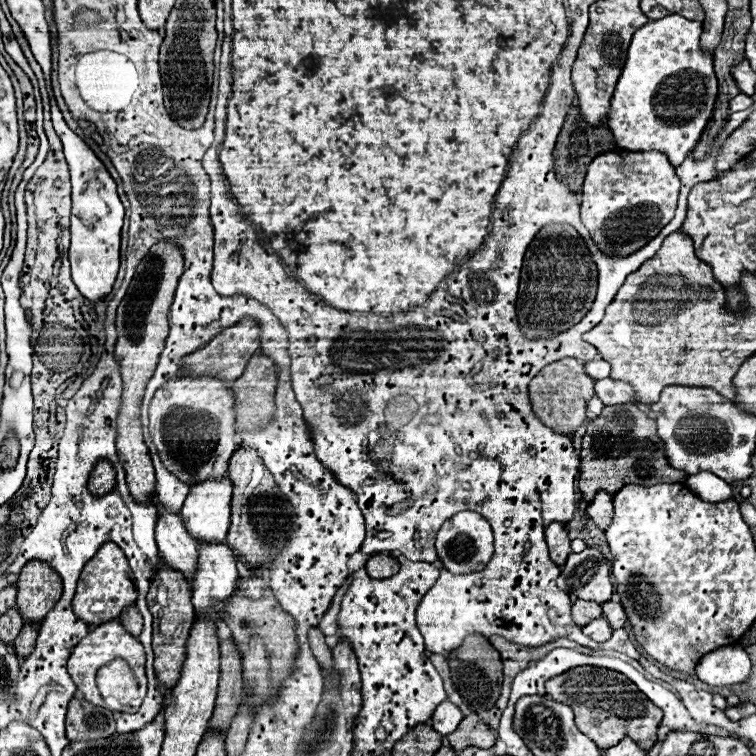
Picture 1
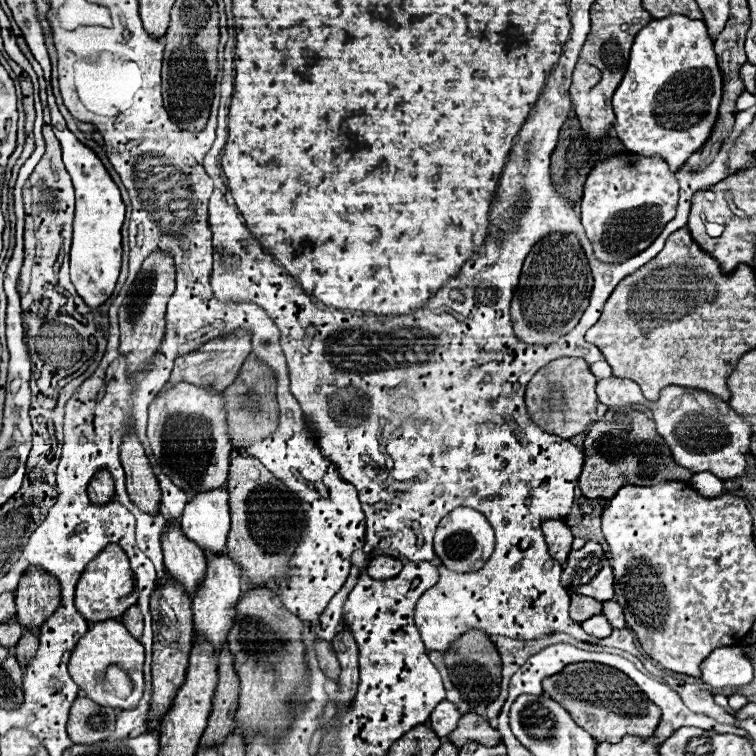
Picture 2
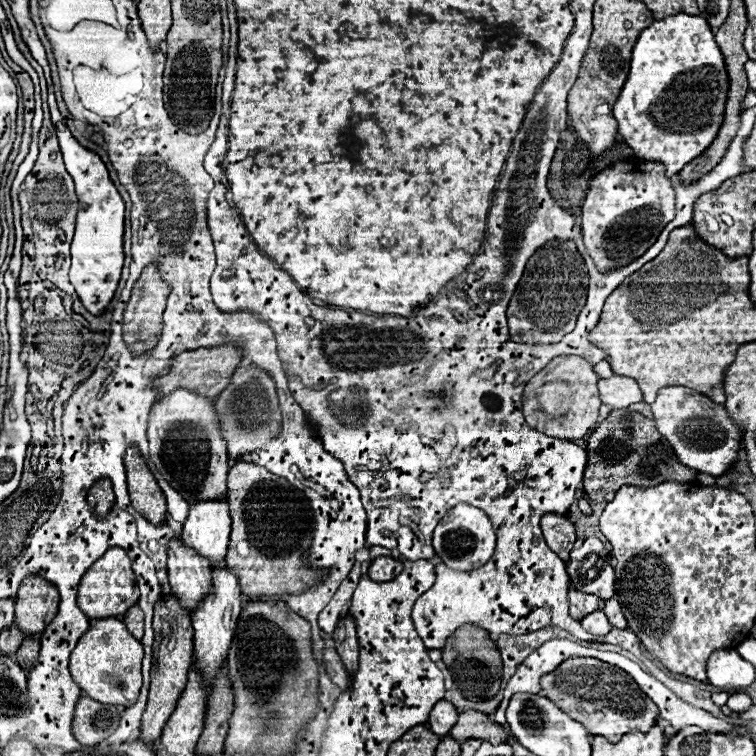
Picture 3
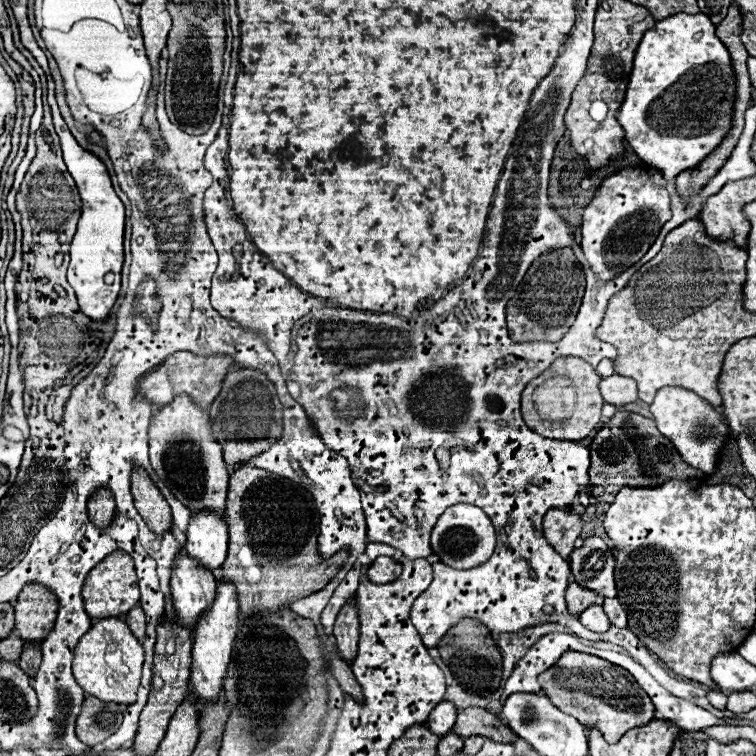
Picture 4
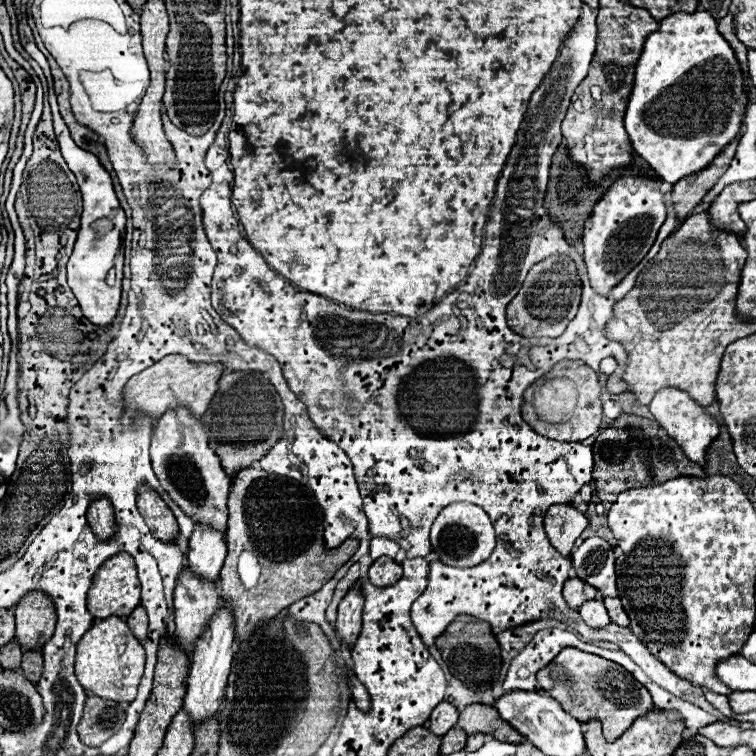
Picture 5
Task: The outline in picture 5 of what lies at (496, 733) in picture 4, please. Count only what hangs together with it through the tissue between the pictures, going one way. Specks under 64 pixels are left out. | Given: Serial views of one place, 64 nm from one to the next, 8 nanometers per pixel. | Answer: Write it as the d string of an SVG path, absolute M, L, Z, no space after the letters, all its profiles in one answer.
M470 704L464 712L460 712L458 726L466 730L468 734L474 734L476 730L484 730L484 734L492 734L500 742L524 742L526 736L522 736L516 728L512 728L508 722L504 722L496 708L486 704Z

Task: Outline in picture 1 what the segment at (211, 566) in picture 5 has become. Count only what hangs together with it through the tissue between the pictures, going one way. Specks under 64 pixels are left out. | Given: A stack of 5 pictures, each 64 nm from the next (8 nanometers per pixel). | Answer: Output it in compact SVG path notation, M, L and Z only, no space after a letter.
M224 476L224 482L196 486L180 510L188 534L198 542L224 542L230 526L230 498L232 484L228 476Z

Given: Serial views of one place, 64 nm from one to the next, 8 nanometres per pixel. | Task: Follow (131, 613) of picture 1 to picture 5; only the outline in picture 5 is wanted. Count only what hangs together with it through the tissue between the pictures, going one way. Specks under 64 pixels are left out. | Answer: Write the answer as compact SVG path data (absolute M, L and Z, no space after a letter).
M138 606L130 616L128 616L128 626L132 628L134 636L144 642L146 636L148 636L148 616L146 616L146 610L142 606Z

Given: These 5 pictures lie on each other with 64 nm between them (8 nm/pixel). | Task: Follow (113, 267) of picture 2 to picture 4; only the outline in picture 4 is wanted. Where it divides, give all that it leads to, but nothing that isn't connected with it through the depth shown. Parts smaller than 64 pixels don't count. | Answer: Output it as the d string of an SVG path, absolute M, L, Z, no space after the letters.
M54 116L54 126L60 136L64 162L68 166L68 172L76 180L80 198L82 198L82 216L78 222L76 236L70 244L70 266L68 266L68 282L76 292L80 310L98 322L108 320L110 310L118 298L120 292L120 270L124 262L124 204L116 196L110 174L106 166L100 162L98 156L78 146L78 142L72 138L66 122L62 116Z

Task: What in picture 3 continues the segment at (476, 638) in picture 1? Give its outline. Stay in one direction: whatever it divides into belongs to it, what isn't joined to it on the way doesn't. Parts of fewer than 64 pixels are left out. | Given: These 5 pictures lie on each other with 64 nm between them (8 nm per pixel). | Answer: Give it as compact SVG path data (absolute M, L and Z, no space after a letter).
M464 624L460 626L444 644L442 648L442 660L448 666L448 670L454 676L454 682L462 690L464 696L476 696L482 700L488 700L496 696L500 690L500 680L502 680L502 658L496 648L496 642L490 640L490 634L476 626L476 624Z

